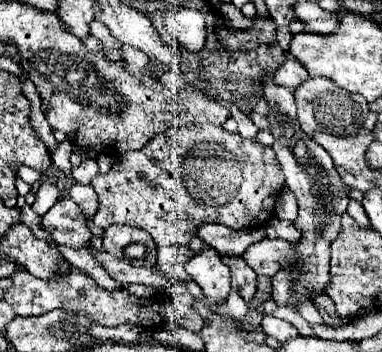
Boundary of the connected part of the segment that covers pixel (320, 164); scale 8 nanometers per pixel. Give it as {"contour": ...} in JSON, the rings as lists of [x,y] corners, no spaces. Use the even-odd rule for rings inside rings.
{"contour":[[[265,74],[263,82],[265,82],[263,96],[269,104],[269,112],[265,118],[269,120],[269,132],[275,136],[273,150],[285,174],[287,188],[295,192],[295,198],[299,200],[299,216],[295,220],[295,226],[303,232],[303,238],[297,242],[299,254],[303,256],[303,260],[299,260],[299,266],[303,268],[293,268],[293,270],[307,272],[307,278],[291,272],[279,272],[277,276],[271,278],[273,300],[279,306],[283,306],[283,304],[297,304],[299,296],[321,292],[329,282],[329,242],[339,234],[341,214],[347,210],[349,196],[345,194],[345,184],[341,176],[333,168],[331,156],[299,128],[299,122],[295,118],[293,92],[285,86],[279,86],[273,74]]]}

